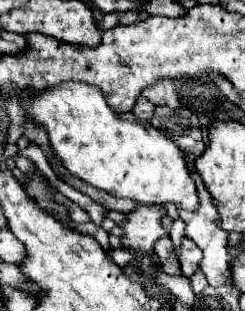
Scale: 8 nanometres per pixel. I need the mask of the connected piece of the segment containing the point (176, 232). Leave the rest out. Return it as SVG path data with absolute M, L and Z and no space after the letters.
M177 218L177 220L173 222L173 228L171 228L169 236L171 236L171 240L173 240L173 248L175 248L175 258L179 260L179 244L181 244L181 240L183 240L183 236L185 236L185 222L183 222L181 218Z

